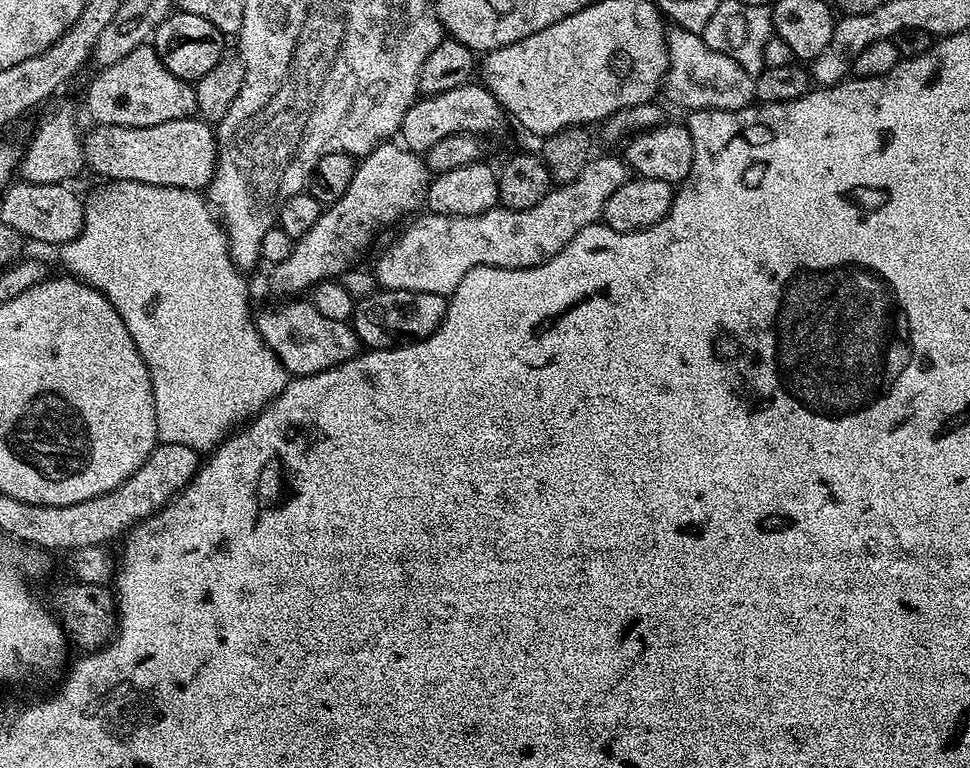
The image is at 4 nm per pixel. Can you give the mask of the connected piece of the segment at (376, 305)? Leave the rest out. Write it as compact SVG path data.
M378 290L370 298L362 298L352 305L352 329L365 349L400 348L413 340L424 340L438 330L448 313L449 297L425 292Z

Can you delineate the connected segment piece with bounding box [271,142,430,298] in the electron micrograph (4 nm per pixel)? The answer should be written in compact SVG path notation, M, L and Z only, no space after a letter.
M400 142L380 144L357 163L346 194L338 202L327 205L318 222L296 241L290 258L271 269L273 290L281 292L284 298L296 298L317 284L347 272L357 263L356 255L375 238L383 224L400 220L425 203L429 183L430 173L423 155L411 152Z

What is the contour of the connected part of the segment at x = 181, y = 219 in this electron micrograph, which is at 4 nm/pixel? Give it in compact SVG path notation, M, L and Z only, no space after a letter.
M113 180L103 186L105 188L90 193L84 200L84 225L80 233L70 242L59 245L60 260L64 263L63 271L103 294L110 306L118 310L122 322L126 322L126 330L130 330L130 338L134 338L134 346L138 346L138 354L142 354L142 362L146 362L146 370L152 379L157 441L161 444L190 446L201 454L207 453L216 445L223 444L229 433L251 421L271 400L282 394L284 388L280 380L282 376L290 374L265 346L256 330L253 309L248 309L248 284L240 277L243 276L241 269L237 268L230 258L228 236L207 199L199 191L178 186L150 186L129 180Z

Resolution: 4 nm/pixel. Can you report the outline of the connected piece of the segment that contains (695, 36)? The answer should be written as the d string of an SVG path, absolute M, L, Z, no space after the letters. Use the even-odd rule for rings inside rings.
M672 26L666 32L668 38L668 72L664 76L662 85L663 95L668 95L678 107L683 110L699 110L709 108L710 110L742 110L749 107L756 100L755 82L753 76L746 74L734 58L722 54L718 50L710 50L706 46L703 35L690 30Z

